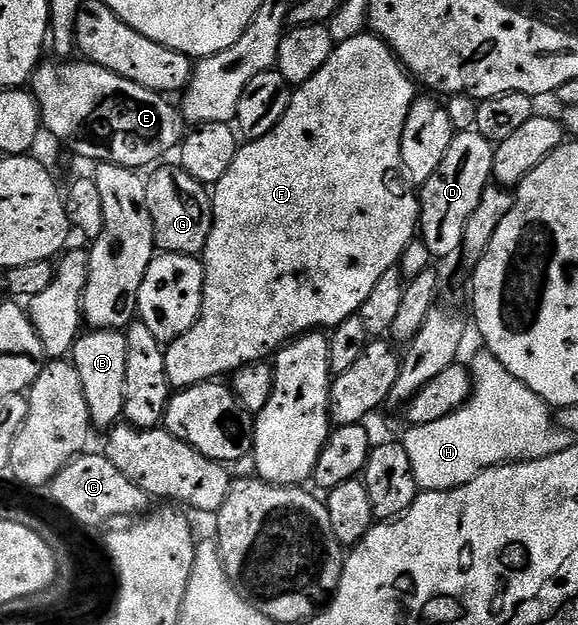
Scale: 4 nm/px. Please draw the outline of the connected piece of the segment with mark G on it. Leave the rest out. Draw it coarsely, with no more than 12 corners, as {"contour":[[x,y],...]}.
{"contour":[[180,164],[145,183],[156,245],[200,255],[210,191]]}

